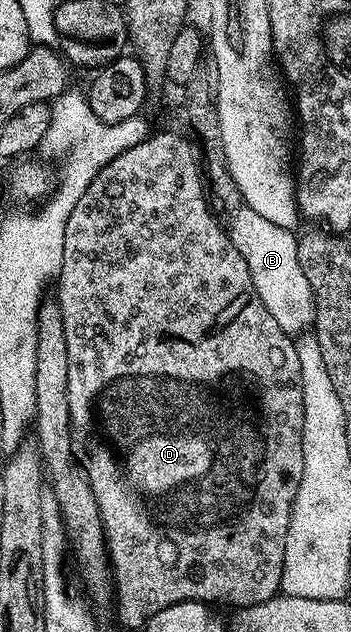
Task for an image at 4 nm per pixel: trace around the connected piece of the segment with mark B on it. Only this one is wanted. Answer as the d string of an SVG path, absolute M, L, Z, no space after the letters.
M246 206L235 209L231 216L232 225L227 225L227 234L238 254L246 258L246 266L250 270L254 290L258 298L262 298L262 306L270 310L274 322L282 326L286 335L295 338L307 333L313 327L316 311L310 282L306 282L306 274L302 274L302 266L298 266L297 233L290 228L274 226L274 222L262 218L262 214L254 214L254 210Z

